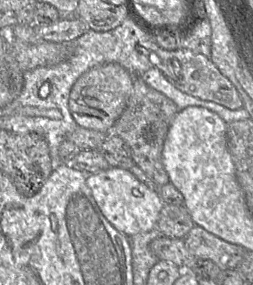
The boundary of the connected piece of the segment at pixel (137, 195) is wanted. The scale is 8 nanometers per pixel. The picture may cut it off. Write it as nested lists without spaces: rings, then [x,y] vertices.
[[[109,167],[95,174],[86,174],[86,184],[101,213],[121,233],[130,237],[157,228],[159,215],[165,203],[158,191],[147,187],[129,170]]]

